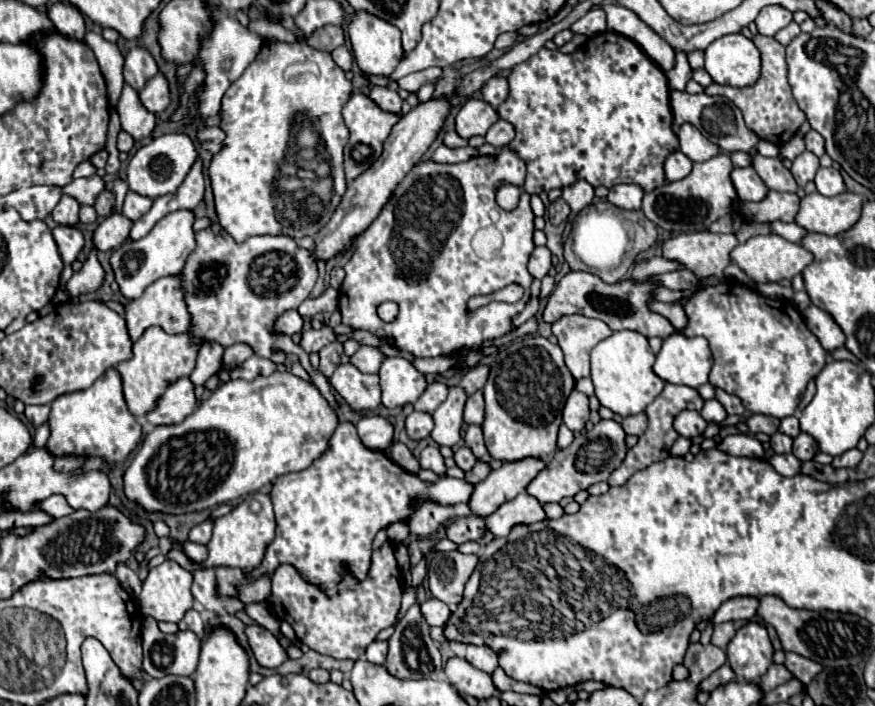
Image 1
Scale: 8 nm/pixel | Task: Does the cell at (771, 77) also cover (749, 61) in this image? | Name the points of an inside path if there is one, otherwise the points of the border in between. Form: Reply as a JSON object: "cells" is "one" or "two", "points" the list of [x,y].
{"cells":"two","points":[[716,83],[737,88],[752,87],[752,85],[756,84],[761,75],[762,58],[760,50],[756,47],[753,40]]}

